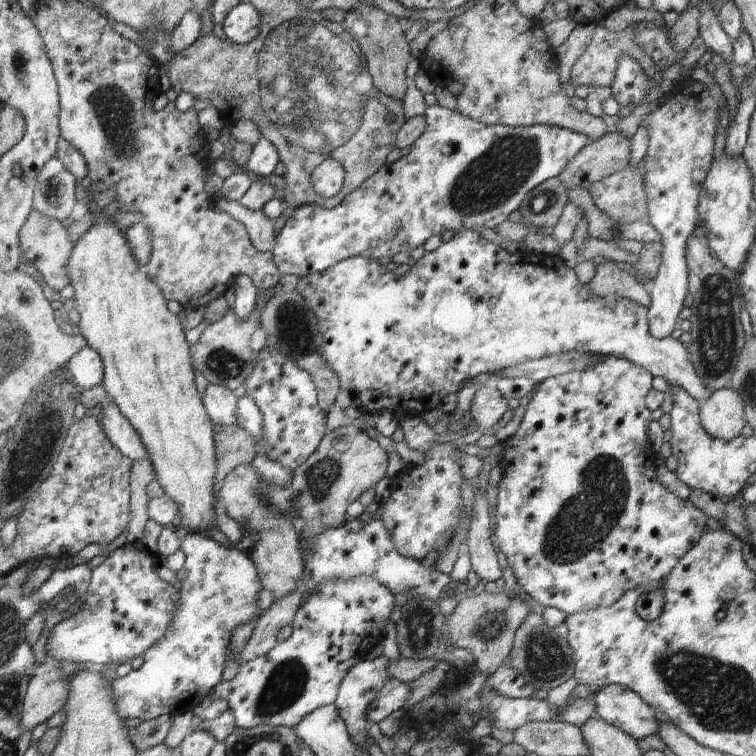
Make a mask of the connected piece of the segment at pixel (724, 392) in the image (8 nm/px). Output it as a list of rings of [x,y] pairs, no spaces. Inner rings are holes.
[[[725,387],[712,392],[699,409],[702,428],[708,436],[730,442],[741,436],[744,422],[744,402],[736,390]]]

